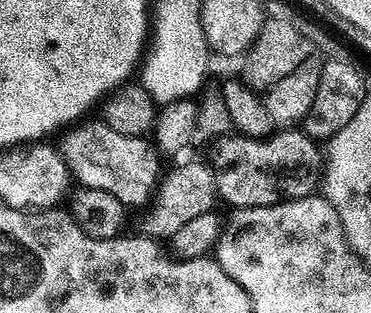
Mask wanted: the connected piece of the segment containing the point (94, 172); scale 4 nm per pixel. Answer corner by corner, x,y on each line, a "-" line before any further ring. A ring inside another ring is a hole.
103,121
88,122
77,122
59,136
58,150
68,167
69,176
79,186
114,193
114,197
118,197
125,208
147,204
162,175
160,163
156,160
157,152
150,145
148,148
148,141
139,135
126,137
126,133
110,129
110,125

